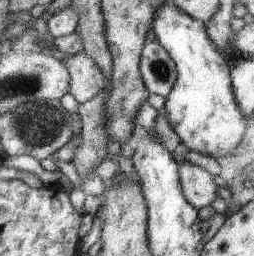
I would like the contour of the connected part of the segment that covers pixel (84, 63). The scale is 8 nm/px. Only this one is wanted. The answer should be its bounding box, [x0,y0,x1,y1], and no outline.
[63,53,108,104]

